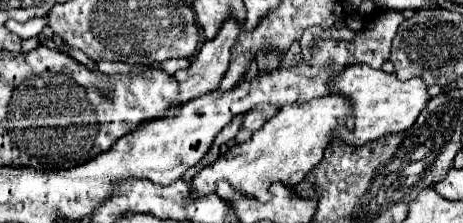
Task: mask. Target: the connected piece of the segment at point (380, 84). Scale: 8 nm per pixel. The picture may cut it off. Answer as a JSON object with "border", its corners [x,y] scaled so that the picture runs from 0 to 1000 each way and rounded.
{"border":[[[793,287],[749,296],[741,314],[741,341],[724,341],[724,359],[715,359],[711,413],[745,430],[762,484],[762,574],[749,574],[741,538],[732,538],[732,592],[724,592],[719,610],[758,655],[784,655],[836,601],[862,601],[883,583],[927,457],[914,359],[888,350],[866,368],[853,332],[832,332],[827,314],[810,314]]]}

